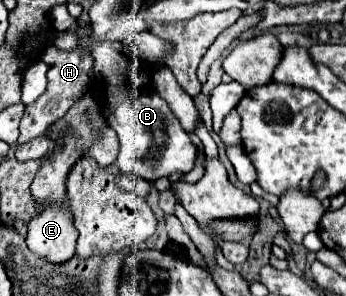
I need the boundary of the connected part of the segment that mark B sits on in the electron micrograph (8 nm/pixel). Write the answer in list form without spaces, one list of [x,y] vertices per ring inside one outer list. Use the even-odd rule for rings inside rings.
[[[90,23],[79,24],[77,34],[80,37],[79,46],[87,49],[93,58],[93,74],[99,84],[103,84],[107,94],[107,108],[105,118],[109,120],[109,126],[117,132],[121,150],[117,156],[117,166],[131,176],[143,178],[147,182],[157,182],[159,178],[171,178],[173,174],[187,174],[195,166],[197,158],[197,146],[189,138],[189,134],[183,130],[177,116],[171,112],[167,102],[151,92],[143,90],[139,94],[133,94],[127,86],[127,66],[129,60],[123,52],[121,42],[103,42],[93,40],[93,30],[88,30]],[[153,146],[153,156],[149,156],[149,150]]]

